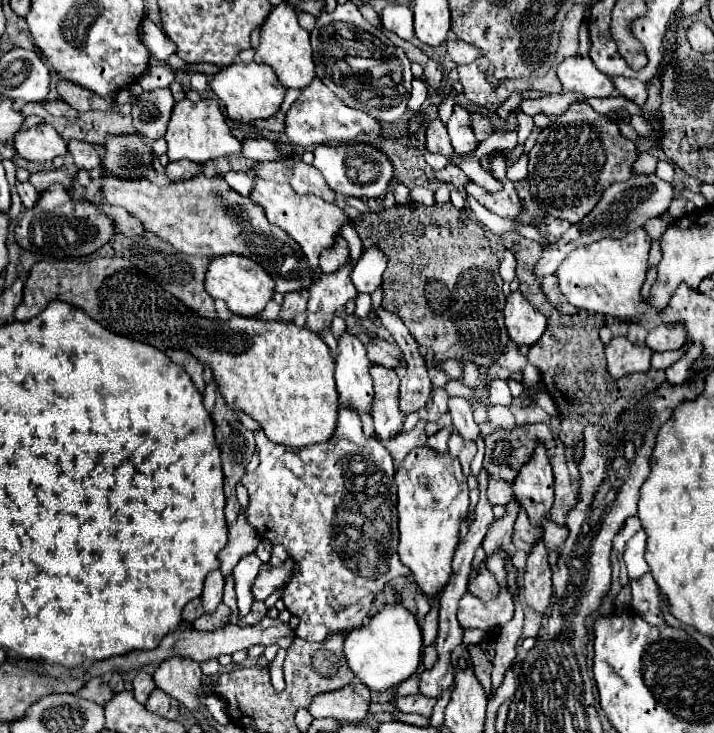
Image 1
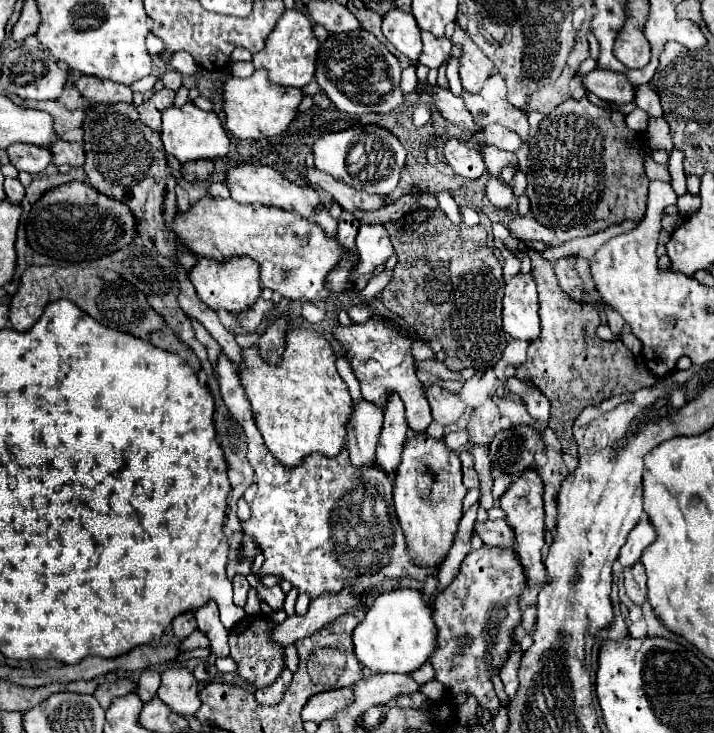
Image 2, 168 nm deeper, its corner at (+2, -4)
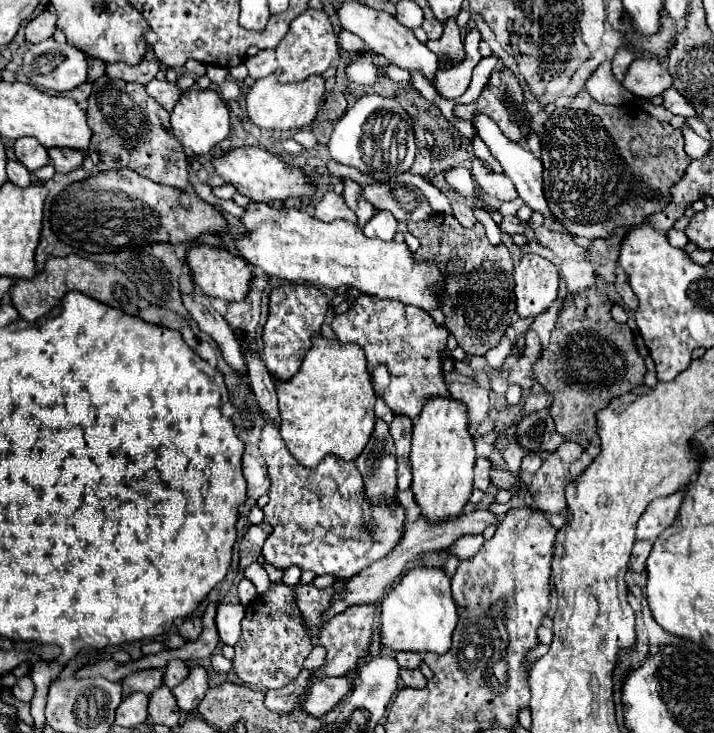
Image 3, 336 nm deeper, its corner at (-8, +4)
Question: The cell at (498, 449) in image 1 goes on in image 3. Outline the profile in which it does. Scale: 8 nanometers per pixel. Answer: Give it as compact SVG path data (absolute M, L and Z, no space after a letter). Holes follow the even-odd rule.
M547 408L525 416L517 426L515 436L529 452L555 452L565 442L565 438L557 434Z

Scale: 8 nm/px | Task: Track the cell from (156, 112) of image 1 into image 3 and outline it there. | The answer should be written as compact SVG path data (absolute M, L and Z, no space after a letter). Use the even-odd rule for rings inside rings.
M153 78L145 88L147 88L147 92L149 92L167 112L173 110L175 100L179 100L179 96L181 96L181 90L179 90L173 82L167 82L167 80L161 82L161 80Z

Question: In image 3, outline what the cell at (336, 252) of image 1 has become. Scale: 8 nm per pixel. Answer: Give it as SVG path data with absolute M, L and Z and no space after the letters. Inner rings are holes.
M329 190L317 204L315 204L315 218L323 220L323 222L331 222L331 220L349 220L349 222L357 222L355 212L351 212L351 208L347 208L343 196L335 194L333 190Z

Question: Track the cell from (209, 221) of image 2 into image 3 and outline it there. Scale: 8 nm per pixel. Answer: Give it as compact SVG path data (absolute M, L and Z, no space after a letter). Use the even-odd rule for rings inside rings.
M249 204L245 208L245 214L241 216L241 224L245 226L247 234L237 240L237 250L249 264L261 268L267 276L277 276L289 282L319 284L319 288L329 288L329 290L351 286L363 294L391 298L403 304L415 304L425 312L439 308L441 292L443 292L443 274L439 272L439 266L435 262L417 262L405 242L395 242L395 240L383 242L383 240L367 238L361 232L361 228L355 226L353 222L335 220L325 224L309 216L307 212L287 210L287 208L275 210L269 208L267 204Z

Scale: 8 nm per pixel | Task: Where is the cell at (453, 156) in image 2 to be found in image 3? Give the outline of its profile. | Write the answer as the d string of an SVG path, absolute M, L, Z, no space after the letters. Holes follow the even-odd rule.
M476 156L472 159L471 174L473 180L479 184L479 188L493 196L495 200L501 202L511 202L515 198L519 198L519 194L515 192L515 186L511 184L511 180L507 180L503 174L495 174L493 170L489 170L487 166L483 166L483 162Z

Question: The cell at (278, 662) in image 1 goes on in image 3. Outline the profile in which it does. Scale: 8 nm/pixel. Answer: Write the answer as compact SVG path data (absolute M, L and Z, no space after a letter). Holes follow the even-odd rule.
M315 646L311 656L305 662L305 668L307 670L319 670L321 666L325 666L325 660L327 660L327 650L323 646Z

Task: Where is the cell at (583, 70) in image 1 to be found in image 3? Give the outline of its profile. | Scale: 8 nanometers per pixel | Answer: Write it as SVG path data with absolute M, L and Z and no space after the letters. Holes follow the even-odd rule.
M633 60L621 84L639 98L655 98L671 88L673 80L657 60Z

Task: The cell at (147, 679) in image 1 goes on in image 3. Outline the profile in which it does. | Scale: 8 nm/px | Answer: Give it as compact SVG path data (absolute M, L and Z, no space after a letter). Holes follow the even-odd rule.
M171 660L165 668L165 684L169 688L183 682L183 678L187 678L187 676L189 676L189 666L183 660Z

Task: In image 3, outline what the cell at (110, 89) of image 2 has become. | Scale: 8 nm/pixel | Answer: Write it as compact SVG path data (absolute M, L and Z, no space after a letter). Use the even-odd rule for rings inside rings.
M141 60L141 64L109 64L107 76L109 78L121 78L125 82L139 82L147 84L155 78L159 72L159 62L153 60Z

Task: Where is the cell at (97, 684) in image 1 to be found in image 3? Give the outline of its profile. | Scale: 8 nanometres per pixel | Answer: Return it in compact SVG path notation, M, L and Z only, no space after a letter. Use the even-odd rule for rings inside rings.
M143 670L143 672L133 672L129 674L123 682L123 696L131 696L133 692L143 692L151 694L155 688L163 686L163 670Z

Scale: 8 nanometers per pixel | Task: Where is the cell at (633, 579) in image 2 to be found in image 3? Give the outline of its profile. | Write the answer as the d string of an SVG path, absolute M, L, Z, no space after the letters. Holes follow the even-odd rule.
M637 540L635 546L633 546L633 552L631 552L631 568L637 570L637 572L643 572L645 570L645 560L649 556L653 548L653 542L651 540Z

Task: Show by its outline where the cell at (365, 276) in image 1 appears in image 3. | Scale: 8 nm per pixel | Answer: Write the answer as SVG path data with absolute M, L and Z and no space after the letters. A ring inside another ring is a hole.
M379 210L381 214L375 214L363 228L363 232L369 236L369 238L379 238L379 240L393 240L395 232L397 232L397 220L391 212L383 212Z

